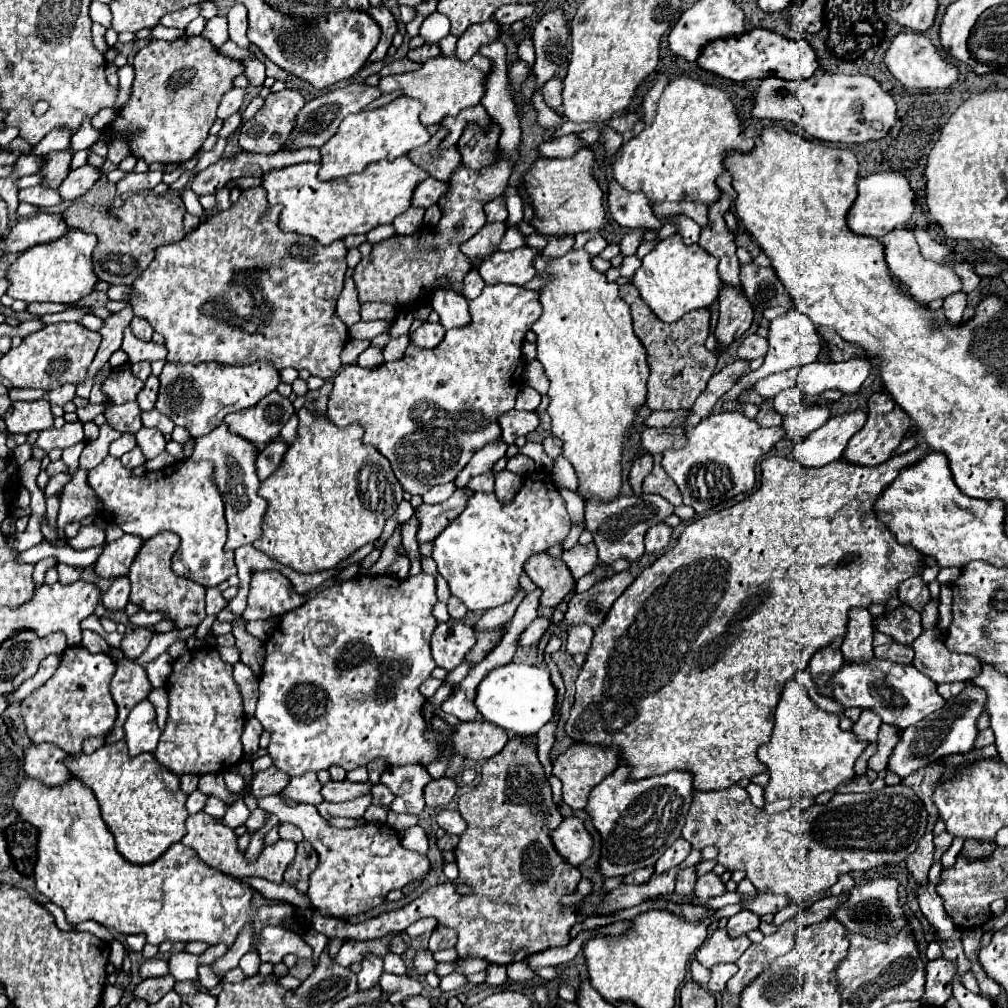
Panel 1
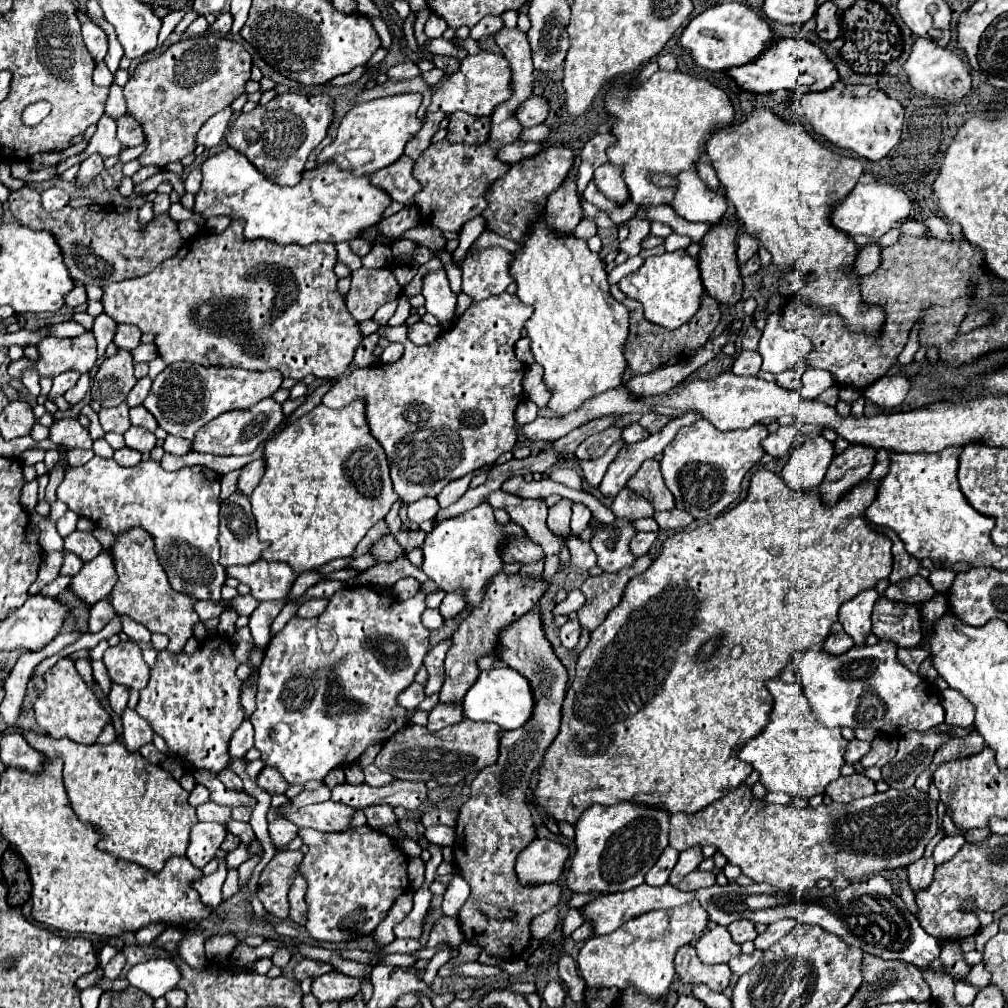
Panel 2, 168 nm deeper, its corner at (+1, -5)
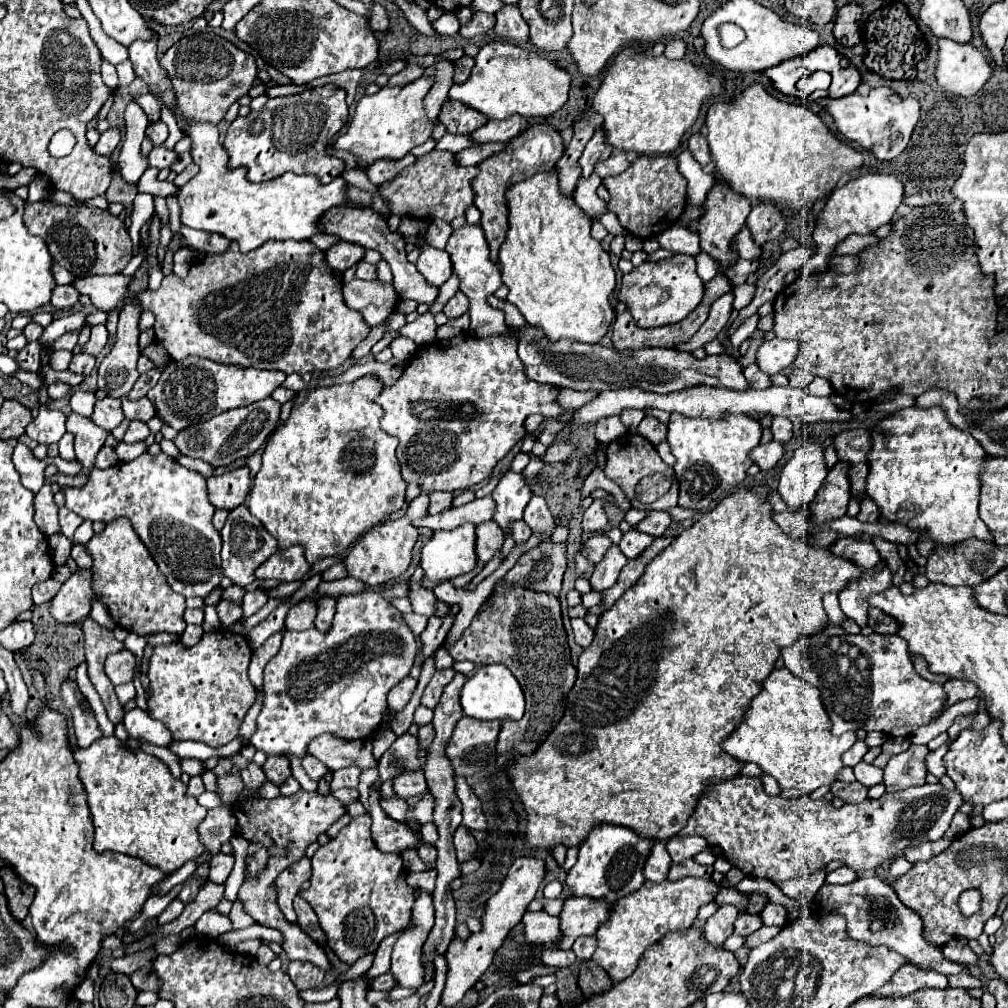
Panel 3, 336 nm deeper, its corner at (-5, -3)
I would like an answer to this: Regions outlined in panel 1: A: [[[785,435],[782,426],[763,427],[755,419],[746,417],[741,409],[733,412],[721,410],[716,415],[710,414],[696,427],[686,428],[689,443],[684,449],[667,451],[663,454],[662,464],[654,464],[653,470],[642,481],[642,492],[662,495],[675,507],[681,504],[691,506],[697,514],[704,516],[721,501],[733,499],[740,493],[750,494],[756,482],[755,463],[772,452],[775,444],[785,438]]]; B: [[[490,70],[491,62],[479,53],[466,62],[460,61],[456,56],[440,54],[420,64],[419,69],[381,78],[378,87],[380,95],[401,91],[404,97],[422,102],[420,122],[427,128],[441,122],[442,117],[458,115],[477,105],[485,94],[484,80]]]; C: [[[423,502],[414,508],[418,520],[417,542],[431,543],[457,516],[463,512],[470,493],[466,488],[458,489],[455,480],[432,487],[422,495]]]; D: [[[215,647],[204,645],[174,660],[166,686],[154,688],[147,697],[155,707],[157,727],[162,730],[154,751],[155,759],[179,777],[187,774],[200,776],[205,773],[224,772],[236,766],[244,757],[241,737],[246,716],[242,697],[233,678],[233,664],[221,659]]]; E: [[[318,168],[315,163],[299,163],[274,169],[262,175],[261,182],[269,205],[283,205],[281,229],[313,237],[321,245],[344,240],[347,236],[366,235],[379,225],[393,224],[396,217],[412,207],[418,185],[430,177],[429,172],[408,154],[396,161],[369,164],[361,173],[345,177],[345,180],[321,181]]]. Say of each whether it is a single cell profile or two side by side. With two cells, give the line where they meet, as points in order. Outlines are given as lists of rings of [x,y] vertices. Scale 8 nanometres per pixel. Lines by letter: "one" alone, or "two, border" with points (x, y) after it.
A: two, border (662, 464), (662, 468), (679, 489), (682, 503)
B: one
C: two, border (457, 490), (441, 502), (435, 504), (423, 502)
D: two, border (165, 686), (168, 693), (168, 714), (162, 730)
E: one

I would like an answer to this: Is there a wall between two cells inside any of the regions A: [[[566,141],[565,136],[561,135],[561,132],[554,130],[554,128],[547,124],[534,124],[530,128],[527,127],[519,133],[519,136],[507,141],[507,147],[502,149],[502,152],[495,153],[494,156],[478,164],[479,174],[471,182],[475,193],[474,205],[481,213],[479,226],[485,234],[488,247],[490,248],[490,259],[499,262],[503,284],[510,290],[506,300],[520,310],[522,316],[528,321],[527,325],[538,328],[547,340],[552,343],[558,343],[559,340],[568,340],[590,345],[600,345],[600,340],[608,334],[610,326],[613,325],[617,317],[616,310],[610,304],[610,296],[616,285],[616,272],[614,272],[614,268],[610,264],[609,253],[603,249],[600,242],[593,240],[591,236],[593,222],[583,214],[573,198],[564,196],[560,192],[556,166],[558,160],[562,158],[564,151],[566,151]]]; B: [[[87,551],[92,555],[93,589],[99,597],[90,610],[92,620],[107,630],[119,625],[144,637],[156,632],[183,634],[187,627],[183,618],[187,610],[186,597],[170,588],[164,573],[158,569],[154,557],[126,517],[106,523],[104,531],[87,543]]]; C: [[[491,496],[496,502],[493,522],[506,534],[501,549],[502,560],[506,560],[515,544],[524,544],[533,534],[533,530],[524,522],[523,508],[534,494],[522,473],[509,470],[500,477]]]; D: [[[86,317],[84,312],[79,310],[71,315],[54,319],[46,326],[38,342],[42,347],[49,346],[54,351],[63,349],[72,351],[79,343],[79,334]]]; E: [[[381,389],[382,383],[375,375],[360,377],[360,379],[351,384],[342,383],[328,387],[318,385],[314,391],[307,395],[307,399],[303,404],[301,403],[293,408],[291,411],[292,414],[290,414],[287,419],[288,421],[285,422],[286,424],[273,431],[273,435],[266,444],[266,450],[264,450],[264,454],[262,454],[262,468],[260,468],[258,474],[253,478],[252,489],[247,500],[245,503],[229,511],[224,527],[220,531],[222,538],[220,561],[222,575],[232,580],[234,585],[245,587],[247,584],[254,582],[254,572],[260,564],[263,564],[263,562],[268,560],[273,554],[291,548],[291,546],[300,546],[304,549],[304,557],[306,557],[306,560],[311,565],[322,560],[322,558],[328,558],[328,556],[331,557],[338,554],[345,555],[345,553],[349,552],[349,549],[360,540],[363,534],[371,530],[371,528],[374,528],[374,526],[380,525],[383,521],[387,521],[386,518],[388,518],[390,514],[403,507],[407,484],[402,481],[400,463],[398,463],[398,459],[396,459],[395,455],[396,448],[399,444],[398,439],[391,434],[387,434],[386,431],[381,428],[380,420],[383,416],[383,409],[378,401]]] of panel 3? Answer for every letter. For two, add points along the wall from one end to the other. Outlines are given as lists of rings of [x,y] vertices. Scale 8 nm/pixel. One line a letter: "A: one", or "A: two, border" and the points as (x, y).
A: two, border (555, 169), (517, 181), (505, 192), (508, 228), (496, 254), (497, 260)
B: two, border (99, 599), (108, 612), (117, 625)
C: two, border (522, 519), (514, 519), (507, 525), (515, 543)
D: two, border (80, 329), (60, 335), (49, 346)
E: two, border (244, 503), (276, 540), (276, 546), (279, 550)

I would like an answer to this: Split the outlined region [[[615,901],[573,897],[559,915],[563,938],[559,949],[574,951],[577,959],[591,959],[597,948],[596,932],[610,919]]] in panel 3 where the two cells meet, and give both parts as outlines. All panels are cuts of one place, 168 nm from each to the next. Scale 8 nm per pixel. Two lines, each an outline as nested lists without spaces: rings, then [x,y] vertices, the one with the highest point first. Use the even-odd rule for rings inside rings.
[[[573,897],[564,904],[559,915],[563,938],[559,949],[568,950],[579,936],[596,935],[599,927],[610,919],[615,901]]]
[[[595,935],[579,936],[579,938],[575,940],[574,945],[571,946],[571,950],[574,951],[574,955],[577,959],[582,961],[591,959],[596,948],[597,939]]]

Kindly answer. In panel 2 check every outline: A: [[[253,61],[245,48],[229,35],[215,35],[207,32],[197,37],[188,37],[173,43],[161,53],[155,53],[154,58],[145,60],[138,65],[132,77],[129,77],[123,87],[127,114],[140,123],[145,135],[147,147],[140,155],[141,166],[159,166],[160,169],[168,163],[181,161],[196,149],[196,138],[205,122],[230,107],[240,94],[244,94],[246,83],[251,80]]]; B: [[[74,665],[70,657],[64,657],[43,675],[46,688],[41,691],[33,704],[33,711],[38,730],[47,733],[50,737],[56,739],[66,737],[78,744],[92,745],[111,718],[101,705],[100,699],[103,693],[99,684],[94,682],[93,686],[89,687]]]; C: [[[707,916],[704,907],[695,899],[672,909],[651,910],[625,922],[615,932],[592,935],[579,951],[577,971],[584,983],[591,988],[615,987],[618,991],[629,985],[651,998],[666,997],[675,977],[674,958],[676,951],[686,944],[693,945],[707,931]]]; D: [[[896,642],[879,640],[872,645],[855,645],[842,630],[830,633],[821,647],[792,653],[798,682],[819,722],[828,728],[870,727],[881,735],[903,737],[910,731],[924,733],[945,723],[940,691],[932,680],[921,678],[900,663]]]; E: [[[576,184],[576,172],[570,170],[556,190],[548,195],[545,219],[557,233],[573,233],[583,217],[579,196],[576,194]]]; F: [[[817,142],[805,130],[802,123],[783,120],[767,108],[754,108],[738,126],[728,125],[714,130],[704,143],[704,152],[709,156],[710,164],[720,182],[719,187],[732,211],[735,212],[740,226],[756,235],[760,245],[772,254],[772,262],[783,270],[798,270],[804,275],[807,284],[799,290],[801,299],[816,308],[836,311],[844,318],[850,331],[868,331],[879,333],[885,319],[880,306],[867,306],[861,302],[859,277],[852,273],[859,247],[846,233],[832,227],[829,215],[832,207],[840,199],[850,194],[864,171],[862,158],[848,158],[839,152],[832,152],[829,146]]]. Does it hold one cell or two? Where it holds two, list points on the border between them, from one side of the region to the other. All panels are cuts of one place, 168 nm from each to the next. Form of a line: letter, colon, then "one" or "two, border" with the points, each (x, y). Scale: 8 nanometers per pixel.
A: one
B: one
C: one
D: two, border (854, 645), (839, 654), (829, 653), (821, 646)
E: one
F: one

